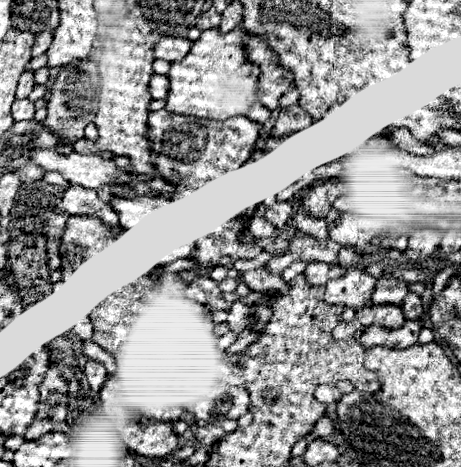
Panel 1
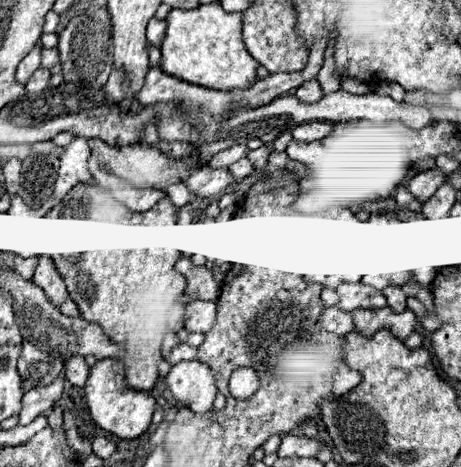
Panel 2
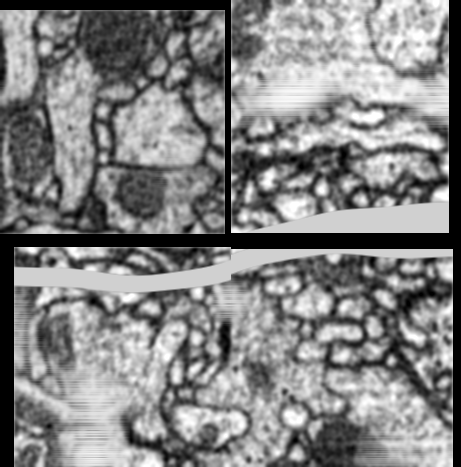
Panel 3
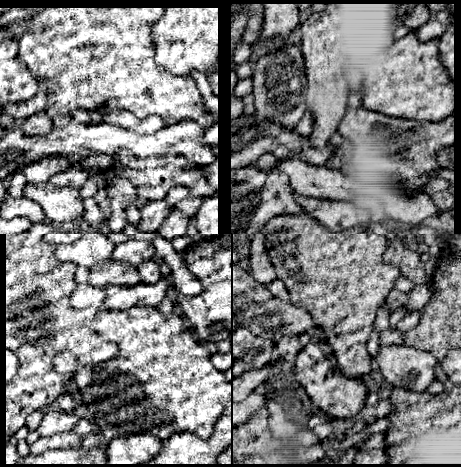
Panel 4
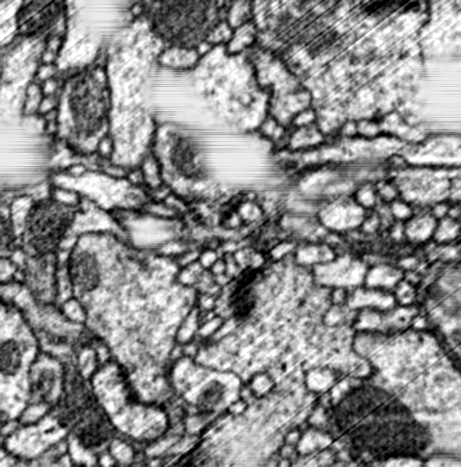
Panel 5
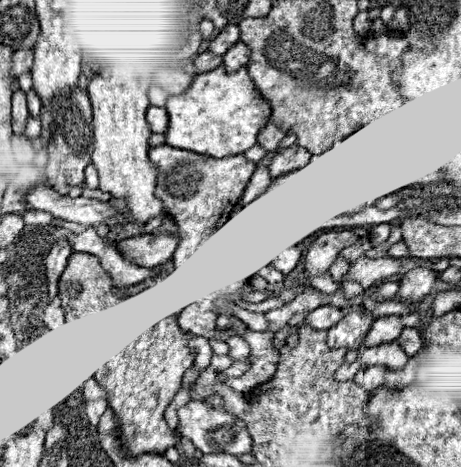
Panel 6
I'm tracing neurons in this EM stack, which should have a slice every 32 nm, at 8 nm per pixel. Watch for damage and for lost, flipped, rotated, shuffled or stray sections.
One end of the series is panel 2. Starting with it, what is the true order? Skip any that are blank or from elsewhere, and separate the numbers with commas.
2, 4, 3, 5, 1, 6

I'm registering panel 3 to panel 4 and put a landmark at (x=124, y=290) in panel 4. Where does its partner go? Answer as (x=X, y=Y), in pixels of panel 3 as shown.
(x=350, y=344)

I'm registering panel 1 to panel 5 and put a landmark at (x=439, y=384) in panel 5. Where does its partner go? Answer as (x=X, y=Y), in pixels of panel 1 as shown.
(x=450, y=401)

